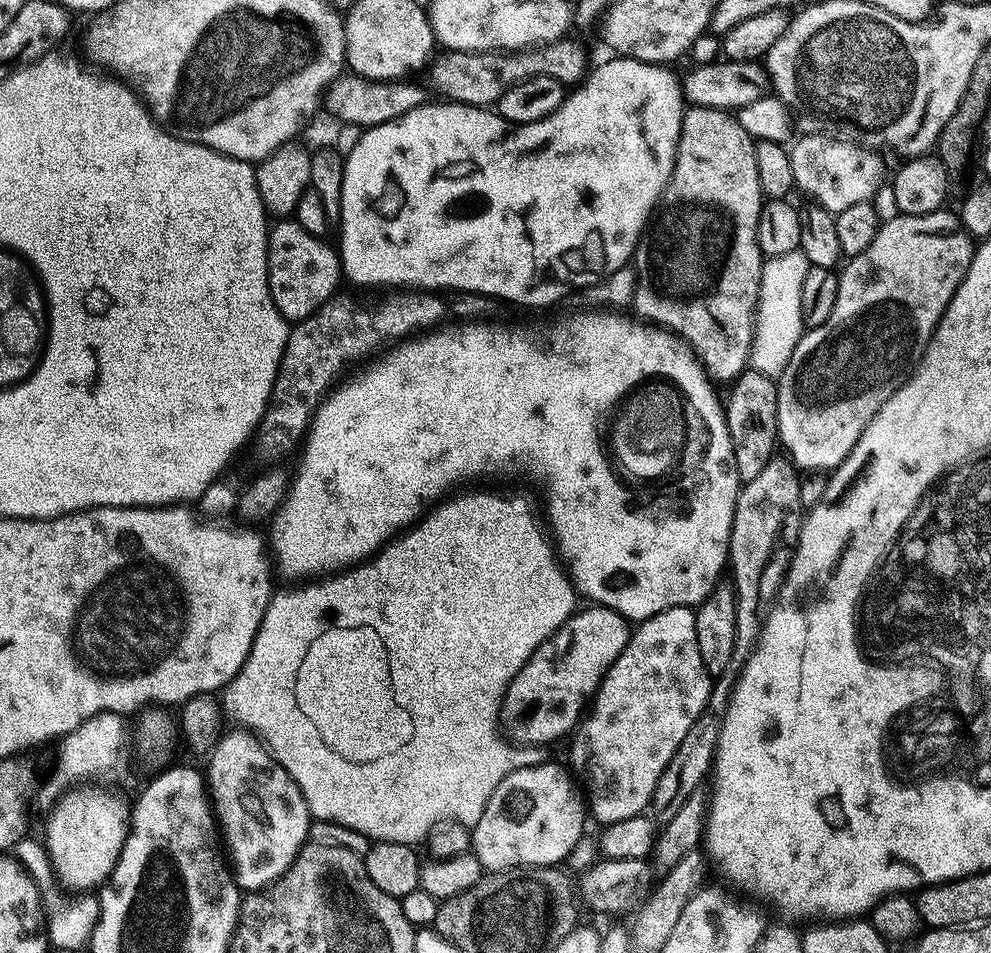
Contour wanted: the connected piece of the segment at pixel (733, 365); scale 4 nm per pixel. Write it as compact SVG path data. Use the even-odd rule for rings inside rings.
M689 107L685 111L684 121L680 127L680 141L676 147L676 165L672 171L672 178L668 181L668 186L664 190L658 215L651 221L646 235L636 245L634 253L636 270L635 315L645 321L667 328L669 331L675 332L681 339L687 340L693 351L700 357L705 372L716 382L719 382L719 380L731 382L741 372L745 371L748 351L752 348L752 325L756 313L756 298L760 293L760 269L762 267L760 243L756 240L758 218L762 207L762 193L758 182L758 162L754 162L755 149L756 146L751 134L742 127L739 119L731 111L723 108Z

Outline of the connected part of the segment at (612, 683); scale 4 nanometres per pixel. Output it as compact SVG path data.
M691 607L667 608L648 620L639 621L631 629L622 654L618 654L616 661L609 666L596 689L590 711L571 737L570 768L586 793L591 819L593 816L600 820L601 825L622 822L641 815L651 805L654 786L658 786L662 770L666 770L670 758L674 758L674 750L678 750L690 726L694 726L696 719L706 711L713 683L698 650L696 612Z

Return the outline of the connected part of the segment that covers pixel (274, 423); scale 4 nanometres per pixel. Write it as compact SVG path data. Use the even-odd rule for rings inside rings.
M428 290L393 292L396 293L386 297L380 308L380 324L372 317L370 309L359 308L350 297L337 294L289 331L278 374L274 378L274 386L268 399L268 409L265 410L254 436L256 456L264 466L279 465L279 460L295 444L297 447L301 443L313 412L333 385L332 379L350 360L362 355L367 348L378 347L384 340L384 332L400 338L445 319L444 304L436 297L439 295Z

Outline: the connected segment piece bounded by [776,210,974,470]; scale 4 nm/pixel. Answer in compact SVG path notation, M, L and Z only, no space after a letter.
M941 210L922 214L921 216L905 216L899 214L893 220L881 223L880 229L874 234L874 242L862 254L851 257L839 269L838 275L838 298L834 302L834 310L830 310L830 318L822 322L822 326L809 328L801 336L798 346L794 346L794 354L786 366L786 370L778 377L776 386L776 401L778 402L778 440L779 443L792 454L792 461L795 467L800 470L831 470L839 466L844 461L846 454L854 446L866 430L868 423L874 418L874 414L888 401L892 392L897 392L900 388L901 377L896 377L899 372L907 373L919 361L920 355L924 352L924 347L930 342L950 298L958 290L962 278L972 261L974 251L974 237L964 229L960 223L960 217L955 211Z

